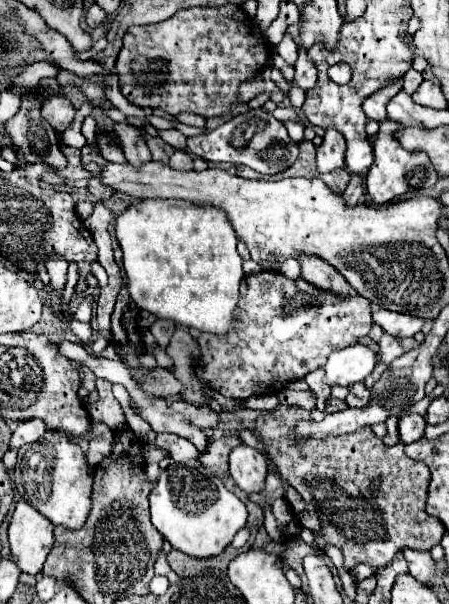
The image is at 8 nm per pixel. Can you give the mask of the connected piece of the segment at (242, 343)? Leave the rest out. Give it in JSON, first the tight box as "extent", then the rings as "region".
{"extent":[189,272,373,400],"region":[[[259,272],[245,276],[241,282],[241,296],[235,314],[235,328],[227,334],[205,334],[189,330],[199,346],[199,362],[195,366],[197,378],[215,388],[227,398],[247,400],[257,394],[277,394],[289,382],[305,378],[311,370],[323,366],[331,352],[355,344],[361,336],[367,336],[373,326],[369,300],[361,294],[353,294],[349,300],[341,302],[331,292],[321,292],[313,284],[301,280],[289,280],[279,272]]]}

